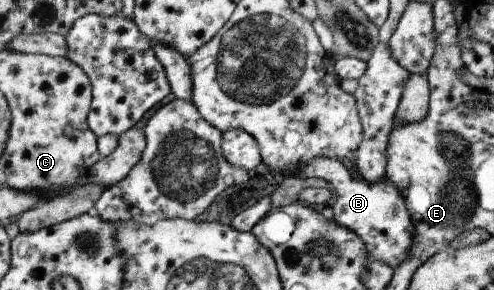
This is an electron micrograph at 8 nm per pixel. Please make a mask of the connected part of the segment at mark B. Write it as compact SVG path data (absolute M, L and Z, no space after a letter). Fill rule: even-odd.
M321 157L304 164L299 169L299 177L322 178L327 181L333 192L330 206L335 223L358 235L364 242L365 251L369 256L394 269L405 260L411 244L411 233L415 228L406 211L404 200L394 185L385 179L371 184L362 178L351 178L348 172L340 159Z

